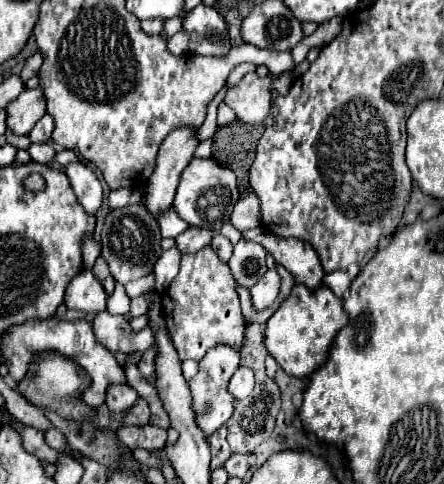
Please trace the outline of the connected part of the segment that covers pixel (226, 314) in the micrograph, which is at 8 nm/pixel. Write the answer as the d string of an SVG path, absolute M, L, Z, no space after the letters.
M209 246L195 254L183 254L181 270L167 286L163 304L167 312L167 328L181 360L191 358L199 362L209 348L219 344L243 350L247 340L247 320L241 312L235 278L231 276L229 264L221 262Z

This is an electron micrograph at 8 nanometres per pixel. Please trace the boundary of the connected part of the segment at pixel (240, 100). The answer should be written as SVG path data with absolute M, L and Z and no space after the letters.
M247 74L237 86L227 90L225 104L229 104L237 118L247 124L261 124L271 110L271 76Z

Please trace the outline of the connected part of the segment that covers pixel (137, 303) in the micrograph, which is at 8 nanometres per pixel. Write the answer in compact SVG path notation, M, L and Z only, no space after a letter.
M139 296L131 300L131 316L141 316L145 314L149 308L149 298L147 296Z

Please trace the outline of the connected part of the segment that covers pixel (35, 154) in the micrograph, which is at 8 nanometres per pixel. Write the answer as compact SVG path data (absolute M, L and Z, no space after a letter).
M31 144L27 150L31 154L31 160L39 162L39 164L47 164L57 154L51 144Z

